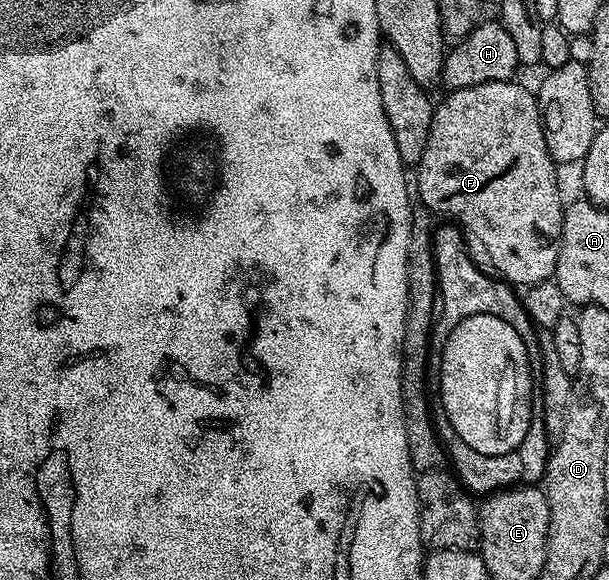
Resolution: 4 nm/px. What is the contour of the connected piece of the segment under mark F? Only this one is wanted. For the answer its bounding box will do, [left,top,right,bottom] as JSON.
[415,80,565,288]

